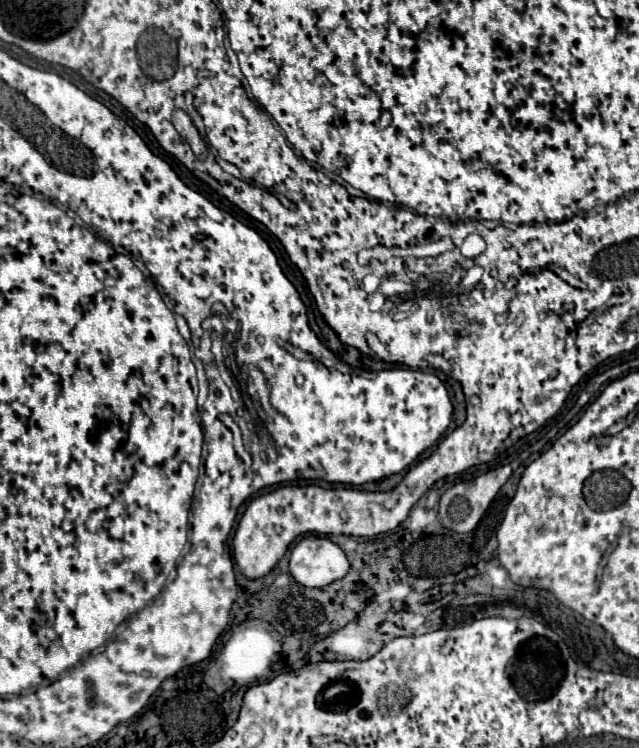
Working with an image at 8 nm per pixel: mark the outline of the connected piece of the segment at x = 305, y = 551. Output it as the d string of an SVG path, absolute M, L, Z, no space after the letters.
M305 536L291 550L291 576L309 588L323 588L349 570L345 552L325 536Z

